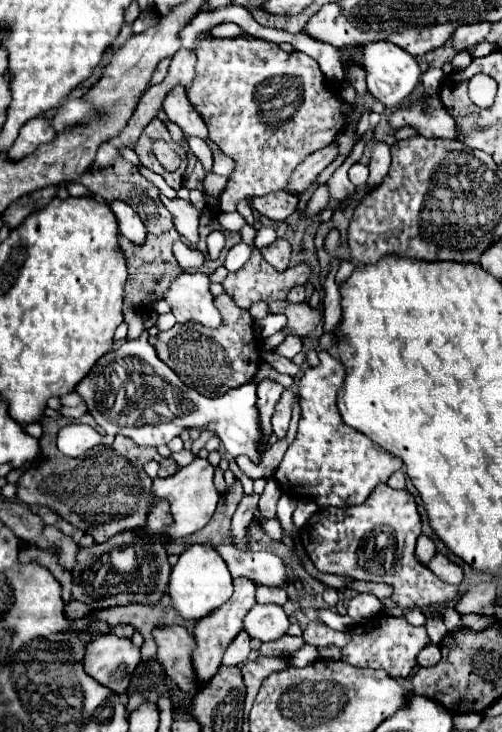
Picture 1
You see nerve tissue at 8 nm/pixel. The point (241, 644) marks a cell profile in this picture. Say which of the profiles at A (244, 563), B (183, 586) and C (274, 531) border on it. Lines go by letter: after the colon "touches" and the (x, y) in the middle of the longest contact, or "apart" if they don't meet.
A: apart
B: apart
C: apart

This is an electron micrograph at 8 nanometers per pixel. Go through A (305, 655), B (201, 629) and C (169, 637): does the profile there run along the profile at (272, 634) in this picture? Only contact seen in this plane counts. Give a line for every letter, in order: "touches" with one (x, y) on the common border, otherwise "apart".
A: apart
B: touches (246, 614)
C: apart

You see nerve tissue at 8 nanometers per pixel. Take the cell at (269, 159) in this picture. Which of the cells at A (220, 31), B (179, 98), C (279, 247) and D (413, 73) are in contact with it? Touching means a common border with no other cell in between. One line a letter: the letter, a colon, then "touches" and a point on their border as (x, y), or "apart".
A: touches (227, 38)
B: touches (199, 115)
C: apart
D: touches (377, 100)

